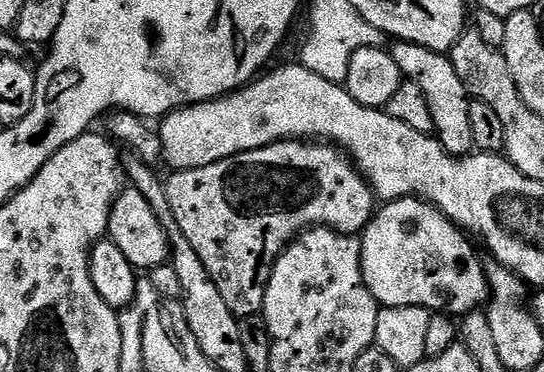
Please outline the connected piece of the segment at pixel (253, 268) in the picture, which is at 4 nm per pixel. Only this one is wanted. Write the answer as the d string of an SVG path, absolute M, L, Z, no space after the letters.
M309 139L276 141L267 147L259 147L255 151L236 153L233 157L223 159L219 163L211 163L207 167L178 169L170 172L168 175L170 177L167 177L165 181L165 190L167 191L167 203L171 203L173 224L179 231L183 231L187 243L191 243L191 247L195 247L196 253L199 254L199 259L203 259L203 267L207 267L207 272L211 274L211 279L215 279L215 287L219 287L219 295L223 295L223 300L227 303L227 307L231 307L231 311L239 319L258 316L264 310L265 292L267 291L267 283L271 279L274 263L277 262L277 258L281 256L282 251L296 237L300 237L306 229L324 227L326 229L334 229L337 233L357 235L369 224L375 212L373 188L365 180L364 175L357 170L357 166L353 164L352 160L338 146L332 143L314 143Z

